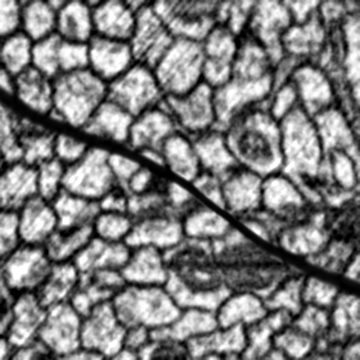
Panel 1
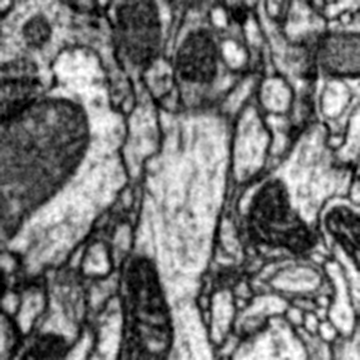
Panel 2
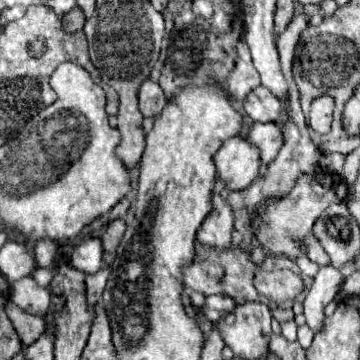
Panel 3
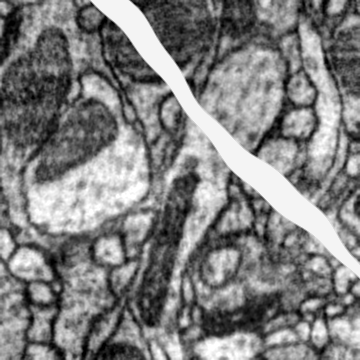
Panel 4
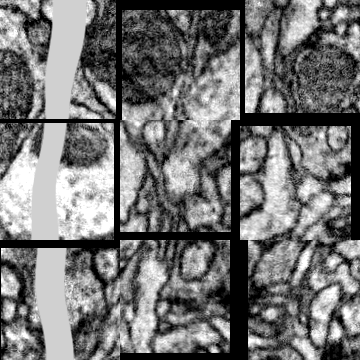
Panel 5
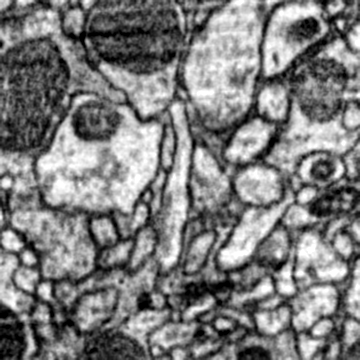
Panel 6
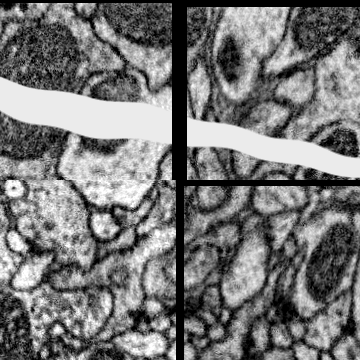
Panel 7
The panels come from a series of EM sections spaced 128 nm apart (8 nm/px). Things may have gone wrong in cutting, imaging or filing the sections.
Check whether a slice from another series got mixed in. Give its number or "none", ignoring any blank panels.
1

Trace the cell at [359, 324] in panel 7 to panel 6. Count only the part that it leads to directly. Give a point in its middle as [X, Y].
[353, 329]

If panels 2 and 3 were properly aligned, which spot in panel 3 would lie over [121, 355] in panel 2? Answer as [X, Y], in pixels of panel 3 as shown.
[106, 357]

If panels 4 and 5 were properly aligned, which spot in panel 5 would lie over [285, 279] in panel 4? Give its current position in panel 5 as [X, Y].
[292, 283]

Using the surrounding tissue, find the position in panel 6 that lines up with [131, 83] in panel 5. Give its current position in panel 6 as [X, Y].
[132, 55]

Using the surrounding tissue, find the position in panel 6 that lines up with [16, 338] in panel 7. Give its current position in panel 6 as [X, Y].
[14, 350]

